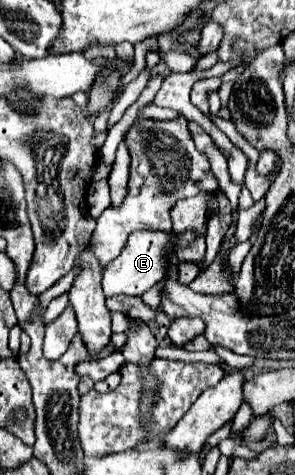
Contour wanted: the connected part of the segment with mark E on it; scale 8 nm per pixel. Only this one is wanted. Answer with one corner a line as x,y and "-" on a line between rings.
139,230
131,232
125,248
121,254
105,268
103,272
103,292
105,296
113,294
127,294
127,296
141,296
145,294
153,284
157,284
169,266
169,256
175,254
175,248
187,248
197,240
197,230
185,230
183,234
177,232
149,232

